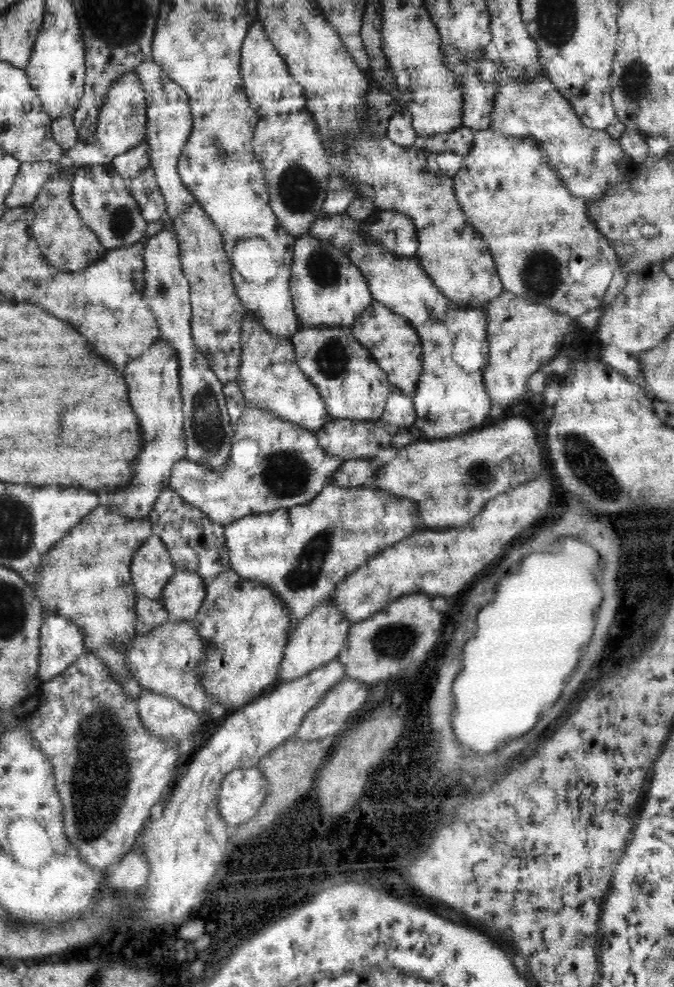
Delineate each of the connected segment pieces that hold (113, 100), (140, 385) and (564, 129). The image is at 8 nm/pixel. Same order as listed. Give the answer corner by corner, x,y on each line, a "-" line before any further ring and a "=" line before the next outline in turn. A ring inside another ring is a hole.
136,72
122,74
112,88
108,90
104,104
100,108
98,120
96,120
96,134
92,144
84,144
77,140
76,146
66,152
66,159
76,167
84,165
97,166
112,163
115,156
132,150
142,144
147,136
147,112
145,103
145,90
=
160,338
148,350
143,351
140,360
132,360
126,370
124,378
128,382
130,404
138,414
140,430
144,432
144,450
136,458
134,464
134,480
128,488
120,492
108,492
110,500
103,504
110,504
111,510
120,511
122,517
141,519
148,517
155,500
160,492
171,486
171,468
186,454
186,435
184,432
183,398
181,395
180,363
174,347
168,341
=
542,65
536,76
515,76
513,68
500,67
498,92
494,98
490,128
513,137
534,139
548,156
548,163
566,188
581,200
600,200
608,190
628,184
638,176
638,166
622,151
619,139
612,139
605,130
594,130
581,123
573,106
549,79

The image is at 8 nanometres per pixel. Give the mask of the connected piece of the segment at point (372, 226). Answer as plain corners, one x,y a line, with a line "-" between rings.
376,210
370,224
363,228
367,242
380,244
397,258
416,257
418,240
410,217
394,210

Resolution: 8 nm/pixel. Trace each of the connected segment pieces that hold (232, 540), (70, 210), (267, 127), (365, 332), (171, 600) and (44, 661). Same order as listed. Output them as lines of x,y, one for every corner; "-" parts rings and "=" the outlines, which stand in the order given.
330,482
318,496
306,504
258,515
246,515
227,524
225,539
232,569
240,577
258,581
272,589
290,609
289,636
299,620
312,612
316,605
328,600
332,589
336,588
340,580
385,548
394,546
420,530
420,520
420,511
412,499
398,497
370,486
344,488
=
64,169
59,177
50,179
32,201
32,210
35,212
33,222
33,236
39,245
39,250
45,260
58,271
82,270
104,258
107,251
100,243
96,234
84,223
80,213
72,203
73,174
=
304,110
288,114
286,120
282,116
260,120
253,134
252,148
262,165
269,203
279,223
294,237
308,233
312,221
321,216
330,170
329,155
312,113
=
373,300
350,327
352,335
370,351
372,358
387,374
387,379
393,388
400,390
406,396
414,396
423,371
423,348
418,331
408,320
=
180,571
168,580
162,592
168,621
192,621
206,596
206,584
198,573
=
47,614
40,631
37,672
40,680
45,682
62,674
84,653
84,633
80,627
64,616

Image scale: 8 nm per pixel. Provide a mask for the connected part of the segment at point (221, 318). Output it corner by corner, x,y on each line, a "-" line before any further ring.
197,202
188,206
178,218
174,218
173,229
179,243
183,273
190,285
194,346
200,354
208,356
210,368
223,385
237,382
242,360
241,328
246,311
237,296
231,275
234,267
224,249
220,229

